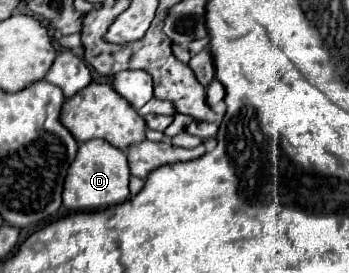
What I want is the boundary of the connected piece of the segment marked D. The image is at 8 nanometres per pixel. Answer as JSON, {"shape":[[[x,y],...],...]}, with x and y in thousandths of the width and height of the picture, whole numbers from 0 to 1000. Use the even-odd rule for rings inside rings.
{"shape":[[[258,509],[229,531],[223,575],[206,590],[195,619],[183,663],[178,751],[195,773],[275,773],[275,766],[355,744],[372,714],[367,656],[372,656],[372,619],[367,619],[361,560],[332,538],[315,538],[315,524],[304,524],[298,509]]]}

